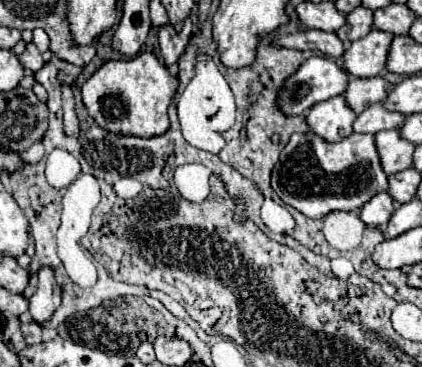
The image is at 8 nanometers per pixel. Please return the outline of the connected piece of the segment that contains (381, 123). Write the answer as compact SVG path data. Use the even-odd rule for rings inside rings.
M381 102L367 106L353 122L353 132L367 132L367 134L375 134L381 130L393 130L393 128L401 128L405 116L397 114L397 112L389 112L383 108Z

